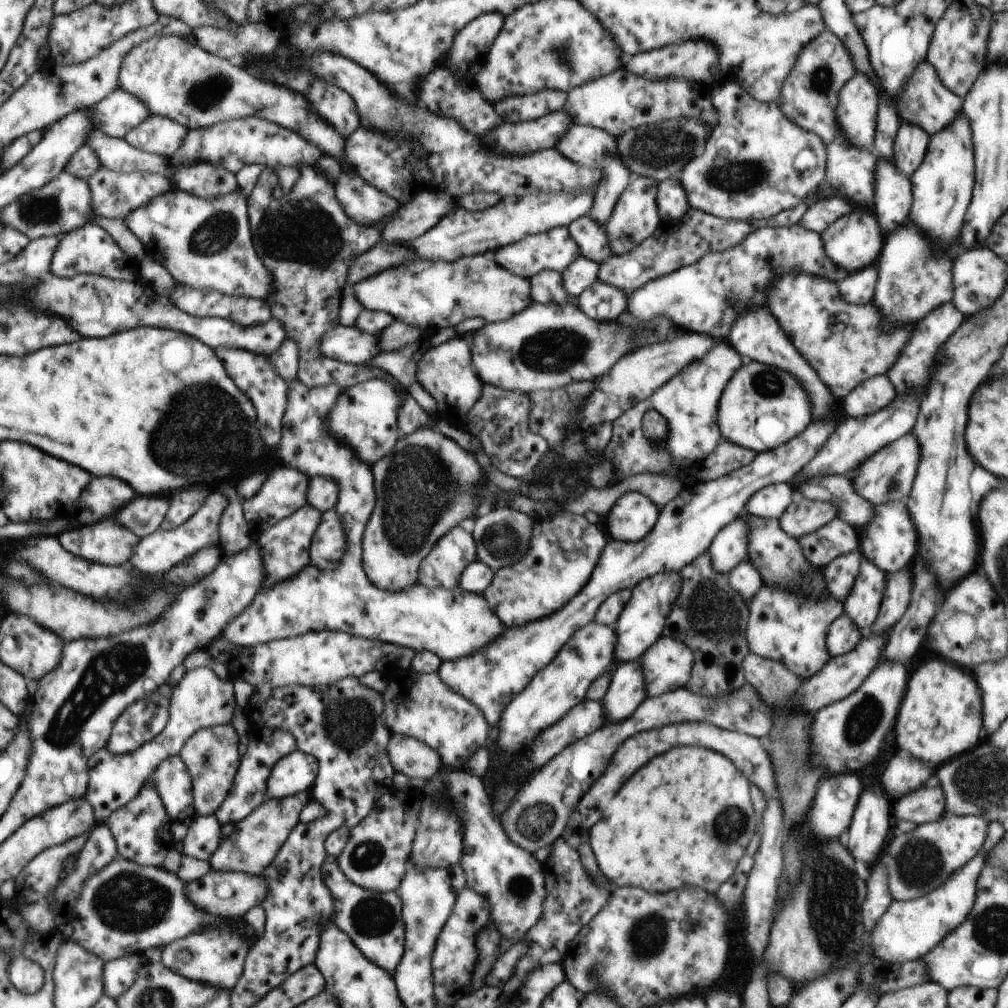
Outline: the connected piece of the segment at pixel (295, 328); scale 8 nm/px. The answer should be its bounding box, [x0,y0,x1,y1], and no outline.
[247,166,401,388]

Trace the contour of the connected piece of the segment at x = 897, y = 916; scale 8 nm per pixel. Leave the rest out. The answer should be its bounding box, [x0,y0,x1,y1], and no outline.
[872,821,1005,966]

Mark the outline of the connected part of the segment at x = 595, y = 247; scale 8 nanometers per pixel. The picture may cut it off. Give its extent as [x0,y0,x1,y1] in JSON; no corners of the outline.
[567,216,615,264]

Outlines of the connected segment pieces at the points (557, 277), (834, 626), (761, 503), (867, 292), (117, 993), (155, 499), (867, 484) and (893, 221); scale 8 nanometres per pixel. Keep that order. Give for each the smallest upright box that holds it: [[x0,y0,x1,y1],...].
[[530,270,574,304],[826,613,862,657],[745,484,795,521],[837,267,876,305],[104,955,144,999],[114,496,170,538],[851,434,918,506],[874,157,912,232]]

